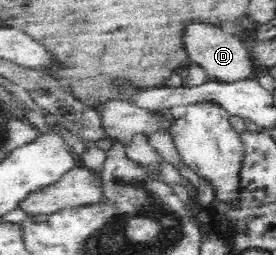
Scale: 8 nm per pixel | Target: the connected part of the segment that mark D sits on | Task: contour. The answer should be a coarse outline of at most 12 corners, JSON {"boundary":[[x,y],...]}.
{"boundary":[[188,24],[184,48],[208,81],[257,77],[249,45]]}

